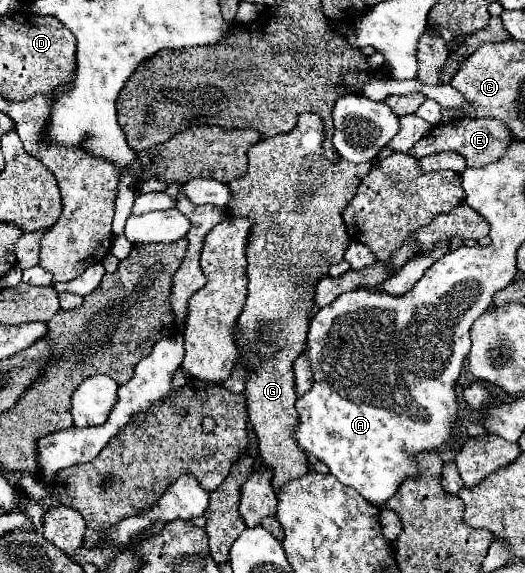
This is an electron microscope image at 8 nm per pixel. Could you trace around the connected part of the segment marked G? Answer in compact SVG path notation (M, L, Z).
M303 113L299 123L291 133L279 133L275 137L267 137L257 141L249 149L249 171L245 177L229 183L233 199L227 207L231 217L251 217L257 227L253 227L247 245L247 277L249 277L249 293L243 313L239 315L239 343L259 345L265 343L277 349L269 357L259 357L259 353L247 359L247 413L249 423L253 425L259 437L259 453L261 463L273 469L273 487L279 491L291 479L299 479L309 473L307 453L299 447L295 439L295 429L299 425L299 415L295 409L297 393L293 387L293 363L305 351L311 313L315 309L315 287L319 279L323 279L333 263L339 263L351 243L341 213L345 205L357 191L357 185L363 175L371 169L371 163L353 165L341 159L339 163L331 163L323 149L323 121L315 113Z

